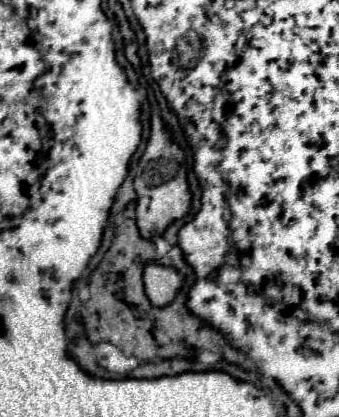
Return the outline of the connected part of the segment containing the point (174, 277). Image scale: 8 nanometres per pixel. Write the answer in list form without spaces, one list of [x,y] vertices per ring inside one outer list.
[[[147,264],[143,280],[145,280],[145,292],[151,304],[159,308],[167,306],[175,298],[175,292],[181,288],[181,282],[183,282],[179,272],[175,270],[165,272],[163,266],[159,264]]]

